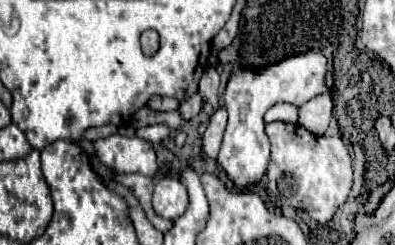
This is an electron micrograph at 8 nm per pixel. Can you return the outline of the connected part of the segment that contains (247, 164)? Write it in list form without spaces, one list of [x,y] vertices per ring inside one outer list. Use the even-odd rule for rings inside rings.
[[[306,52],[300,56],[286,58],[274,66],[264,68],[262,72],[234,70],[224,92],[224,106],[230,118],[218,154],[218,164],[222,166],[222,170],[228,174],[228,178],[234,182],[236,188],[250,190],[266,174],[270,160],[270,142],[264,132],[264,120],[262,120],[264,112],[278,102],[302,106],[310,98],[328,92],[328,88],[324,86],[324,74],[326,74],[326,58],[320,52]]]

